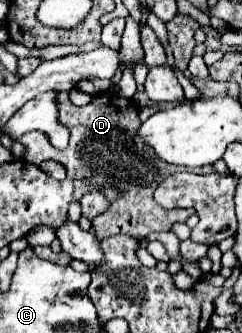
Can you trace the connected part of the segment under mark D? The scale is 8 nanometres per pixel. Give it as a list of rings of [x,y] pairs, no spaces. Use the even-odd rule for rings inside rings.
[[[59,91],[57,107],[61,124],[71,130],[71,140],[65,152],[55,150],[43,132],[23,134],[17,140],[25,146],[23,158],[31,164],[39,166],[45,160],[55,160],[67,168],[67,178],[87,178],[89,184],[113,184],[115,188],[119,188],[121,196],[113,200],[113,206],[107,210],[107,214],[93,218],[97,240],[103,240],[113,234],[145,238],[151,232],[169,232],[173,224],[187,220],[191,210],[175,210],[175,214],[171,214],[171,210],[161,208],[153,200],[153,190],[157,188],[159,180],[173,174],[175,166],[161,162],[155,156],[153,148],[147,146],[137,134],[141,120],[137,112],[139,108],[133,100],[119,94],[97,94],[89,104],[75,106],[67,91]]]

